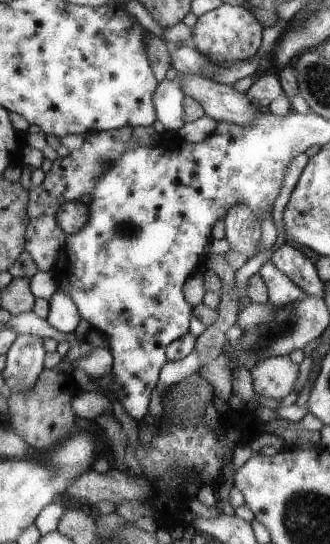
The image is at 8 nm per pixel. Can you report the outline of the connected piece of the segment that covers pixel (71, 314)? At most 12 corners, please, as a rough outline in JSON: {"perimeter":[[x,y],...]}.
{"perimeter":[[63,290],[48,299],[46,322],[59,333],[73,332],[78,308]]}

